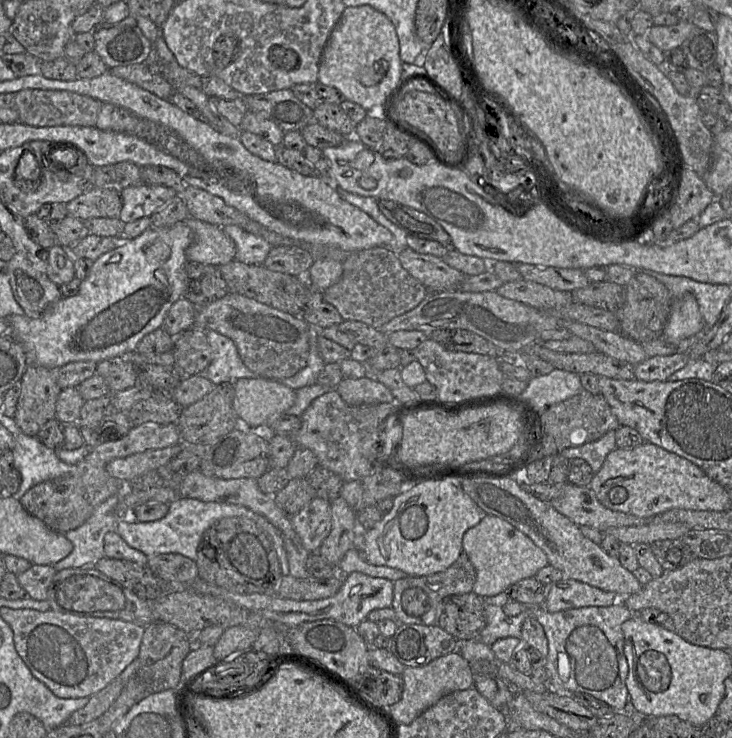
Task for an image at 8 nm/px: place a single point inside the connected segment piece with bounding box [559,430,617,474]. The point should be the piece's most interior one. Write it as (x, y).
(594, 453)

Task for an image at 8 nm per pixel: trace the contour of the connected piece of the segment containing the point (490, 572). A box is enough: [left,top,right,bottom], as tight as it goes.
[462,515,549,598]

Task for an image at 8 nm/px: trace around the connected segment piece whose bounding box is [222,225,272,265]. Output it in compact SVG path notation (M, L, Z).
M227 225L222 228L236 245L235 259L246 264L263 265L272 249L269 242L235 225Z

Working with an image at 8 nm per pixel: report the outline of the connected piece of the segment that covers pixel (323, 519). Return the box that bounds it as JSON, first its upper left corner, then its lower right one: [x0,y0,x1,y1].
[290,497,332,553]

